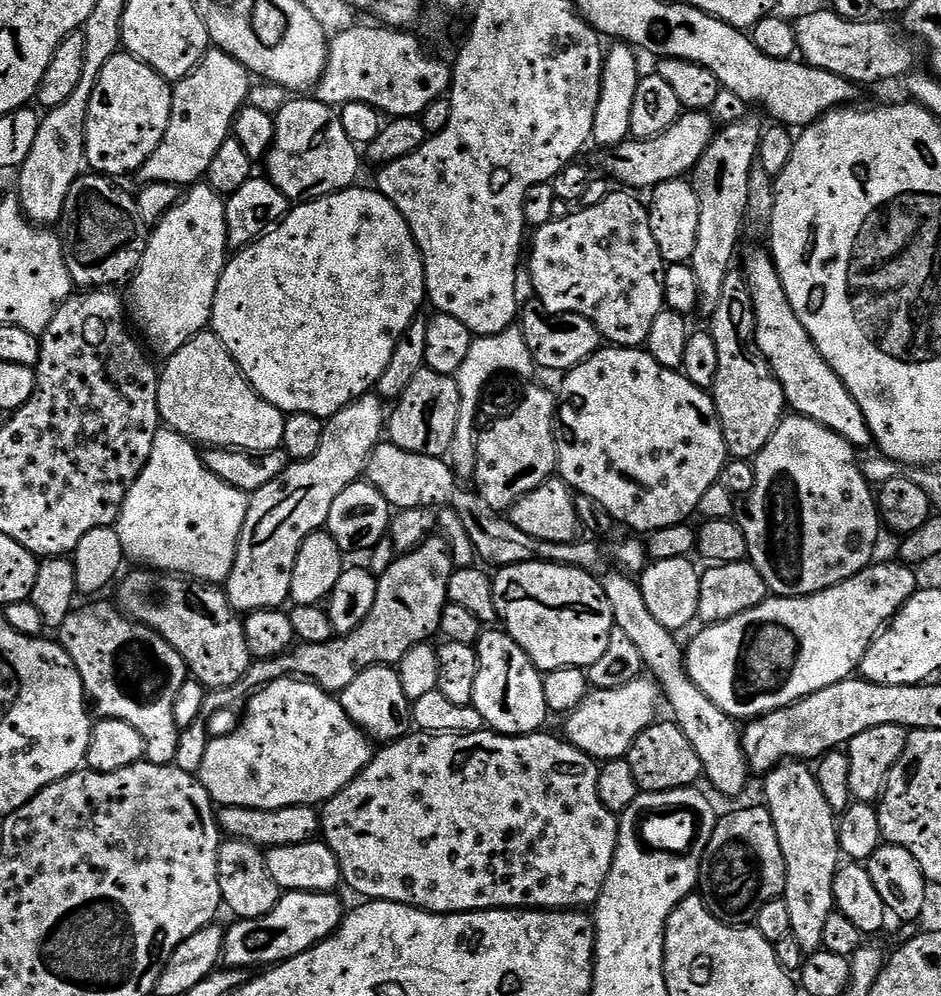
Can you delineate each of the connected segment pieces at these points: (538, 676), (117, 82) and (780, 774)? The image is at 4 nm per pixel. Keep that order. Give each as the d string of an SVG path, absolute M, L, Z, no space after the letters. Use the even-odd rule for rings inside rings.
M484 630L474 647L478 654L478 679L474 682L472 707L482 714L485 725L501 736L531 736L550 719L544 678L532 659L503 630Z
M123 50L116 53L102 74L98 74L98 86L94 86L94 94L90 98L90 110L86 118L86 154L87 167L93 173L109 178L121 178L127 172L139 173L140 168L158 150L158 142L162 142L162 134L166 134L166 126L172 113L173 85L162 79L146 62Z
M797 759L780 764L763 777L764 800L778 830L778 846L786 858L786 886L782 899L790 906L792 935L798 938L805 954L821 951L826 922L836 906L834 878L842 866L838 813L822 794L816 773Z

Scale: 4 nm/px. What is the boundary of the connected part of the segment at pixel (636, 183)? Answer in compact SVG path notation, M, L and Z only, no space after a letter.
M685 111L670 130L649 140L629 138L611 149L613 181L621 180L628 190L651 190L662 182L670 182L687 177L695 169L696 163L714 139L713 117L708 112Z

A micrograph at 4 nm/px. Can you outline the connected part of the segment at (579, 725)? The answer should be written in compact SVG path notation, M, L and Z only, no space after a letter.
M641 678L621 688L589 691L573 712L567 713L563 735L569 744L582 750L593 760L619 760L627 757L630 746L642 730L657 723L656 703L662 700L661 686L652 678Z

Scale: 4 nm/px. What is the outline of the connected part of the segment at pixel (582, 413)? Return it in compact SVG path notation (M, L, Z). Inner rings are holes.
M615 346L601 347L586 362L582 362L577 368L572 368L563 377L564 380L558 387L558 424L556 429L556 467L559 479L568 483L573 493L594 498L594 502L606 506L610 510L613 521L617 525L625 524L636 532L651 534L659 528L683 524L689 518L697 515L697 508L703 494L721 479L724 472L724 463L730 460L726 438L722 434L722 422L718 418L716 401L705 389L694 386L684 377L683 371L675 368L667 368L657 362L655 358L643 347L617 348Z

